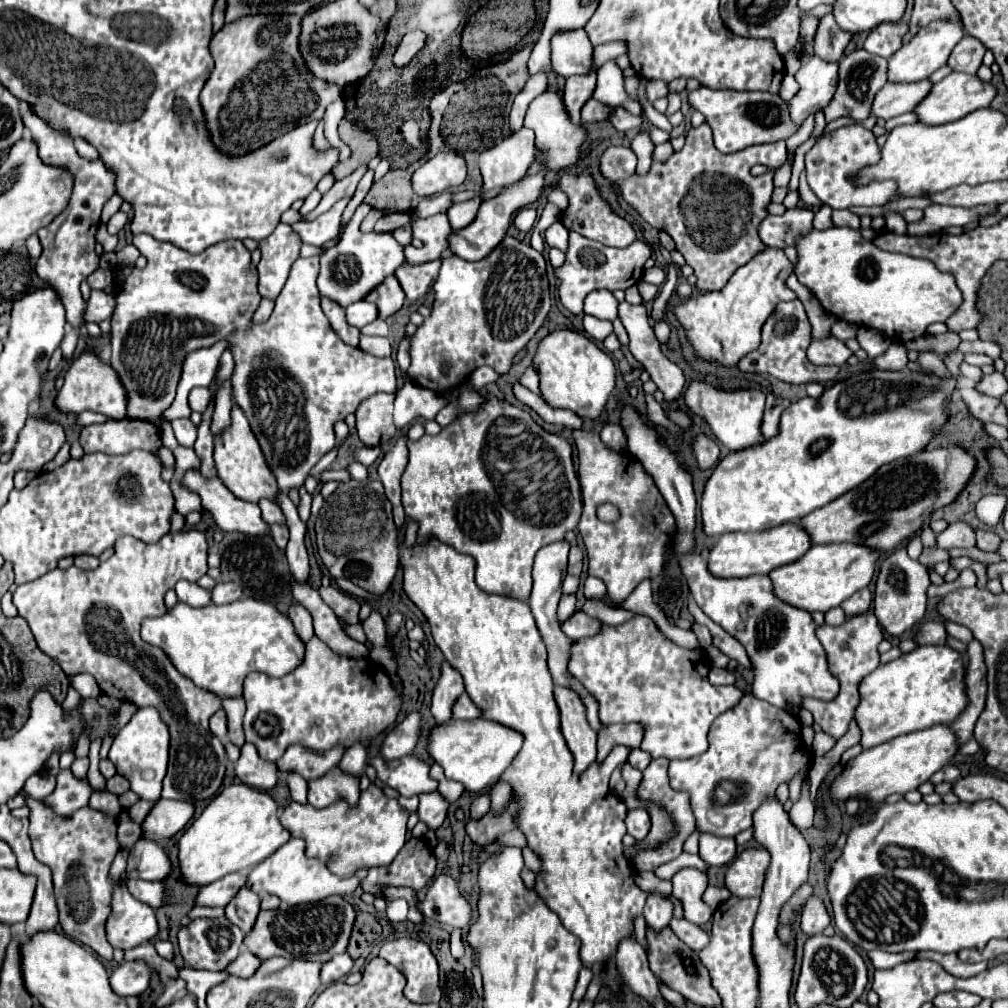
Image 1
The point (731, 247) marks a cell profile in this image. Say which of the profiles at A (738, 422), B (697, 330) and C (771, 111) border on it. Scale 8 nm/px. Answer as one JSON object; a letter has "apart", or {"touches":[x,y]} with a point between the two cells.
{"A":"apart","B":{"touches":[734,273]},"C":{"touches":[738,151]}}

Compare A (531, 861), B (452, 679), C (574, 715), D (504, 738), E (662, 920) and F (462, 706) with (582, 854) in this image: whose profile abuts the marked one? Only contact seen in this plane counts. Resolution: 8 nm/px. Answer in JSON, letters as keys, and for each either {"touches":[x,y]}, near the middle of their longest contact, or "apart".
{"A":{"touches":[538,856]},"B":{"touches":[459,673]},"C":{"touches":[564,738]},"D":{"touches":[514,730]},"E":{"touches":[645,902]},"F":{"touches":[474,703]}}

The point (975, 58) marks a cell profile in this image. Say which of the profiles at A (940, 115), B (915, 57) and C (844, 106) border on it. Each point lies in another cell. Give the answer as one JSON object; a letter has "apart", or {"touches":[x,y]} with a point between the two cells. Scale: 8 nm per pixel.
{"A":{"touches":[964,72]},"B":{"touches":[954,47]},"C":"apart"}

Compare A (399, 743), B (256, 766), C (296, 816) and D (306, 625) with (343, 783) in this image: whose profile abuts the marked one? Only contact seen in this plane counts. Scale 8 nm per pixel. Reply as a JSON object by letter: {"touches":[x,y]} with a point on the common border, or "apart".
{"A":"apart","B":"apart","C":{"touches":[336,803]},"D":"apart"}

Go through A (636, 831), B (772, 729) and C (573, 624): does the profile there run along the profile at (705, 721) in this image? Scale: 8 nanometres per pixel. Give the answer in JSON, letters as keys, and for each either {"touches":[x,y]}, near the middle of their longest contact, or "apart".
{"A":"apart","B":{"touches":[708,731]},"C":{"touches":[590,636]}}

